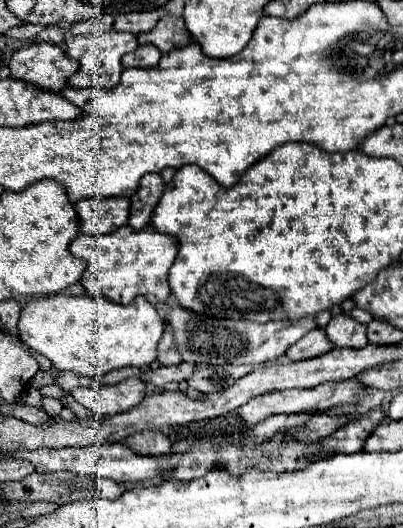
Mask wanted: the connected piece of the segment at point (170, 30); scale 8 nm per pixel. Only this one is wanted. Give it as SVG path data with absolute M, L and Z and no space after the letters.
M163 16L153 30L139 34L139 44L153 44L161 52L183 48L191 42L193 38L185 30L185 20L181 16Z

